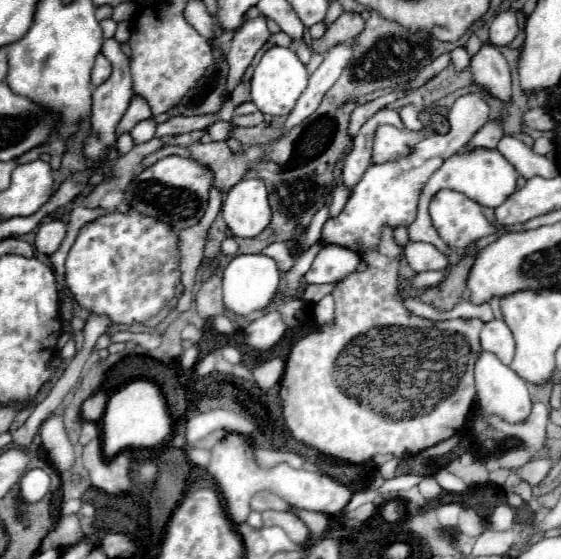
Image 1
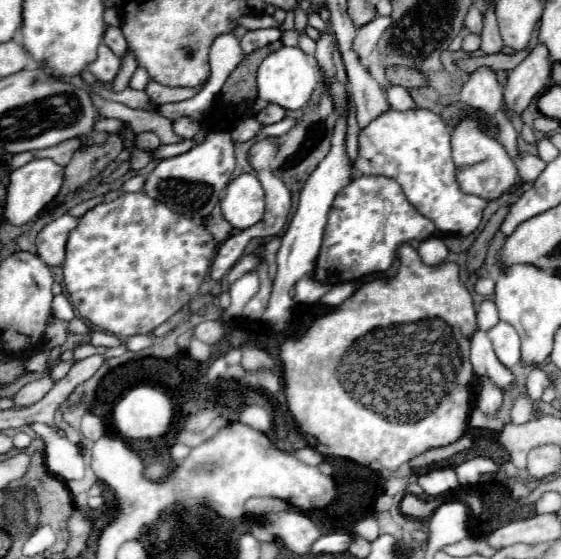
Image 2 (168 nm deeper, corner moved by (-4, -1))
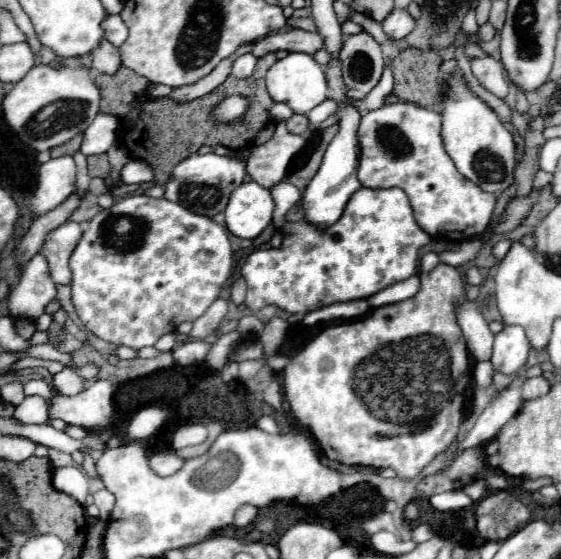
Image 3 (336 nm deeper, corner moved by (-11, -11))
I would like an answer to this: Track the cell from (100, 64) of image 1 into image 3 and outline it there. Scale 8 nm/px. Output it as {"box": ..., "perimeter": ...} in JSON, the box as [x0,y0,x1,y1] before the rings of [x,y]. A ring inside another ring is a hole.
{"box":[91,39,121,73],"perimeter":[[[103,39],[103,43],[99,43],[99,47],[95,47],[91,57],[93,57],[93,71],[97,71],[97,73],[115,73],[121,65],[119,49],[113,47],[111,43],[107,43],[105,39]]]}

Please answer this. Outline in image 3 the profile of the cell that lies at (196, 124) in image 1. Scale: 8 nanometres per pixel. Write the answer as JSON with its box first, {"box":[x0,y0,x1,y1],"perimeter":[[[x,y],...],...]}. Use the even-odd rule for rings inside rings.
{"box":[253,29,323,57],"perimeter":[[[285,29],[273,35],[267,35],[259,41],[255,41],[253,47],[253,55],[255,57],[263,57],[265,53],[271,51],[299,51],[299,53],[317,53],[319,49],[323,49],[323,39],[319,39],[319,33],[311,33],[311,31],[303,31],[303,29]]]}

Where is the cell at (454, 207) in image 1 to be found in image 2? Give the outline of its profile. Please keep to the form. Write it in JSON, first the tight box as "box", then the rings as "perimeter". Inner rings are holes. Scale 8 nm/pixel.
{"box":[356,109,486,237],"perimeter":[[[390,109],[374,119],[360,131],[356,171],[360,175],[386,175],[396,179],[408,201],[428,217],[440,233],[468,237],[482,223],[486,201],[460,191],[451,156],[450,129],[434,111],[414,109],[402,113]]]}

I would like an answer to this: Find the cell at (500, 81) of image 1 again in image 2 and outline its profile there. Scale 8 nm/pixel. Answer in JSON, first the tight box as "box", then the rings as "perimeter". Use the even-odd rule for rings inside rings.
{"box":[480,7,504,55],"perimeter":[[[494,7],[488,9],[488,13],[484,15],[484,31],[482,31],[482,45],[480,51],[484,55],[494,55],[500,53],[504,47],[500,33],[498,33],[498,25],[496,25],[496,17],[494,17]]]}

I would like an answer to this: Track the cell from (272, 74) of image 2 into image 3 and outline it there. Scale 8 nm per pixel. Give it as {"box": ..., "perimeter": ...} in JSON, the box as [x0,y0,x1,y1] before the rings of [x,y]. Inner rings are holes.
{"box":[265,53,329,115],"perimeter":[[[289,53],[287,57],[279,59],[269,69],[265,81],[267,81],[267,91],[269,91],[273,101],[287,103],[295,113],[301,113],[301,115],[309,113],[315,105],[325,101],[327,95],[329,95],[323,67],[317,65],[313,55],[307,55],[307,53]]]}

